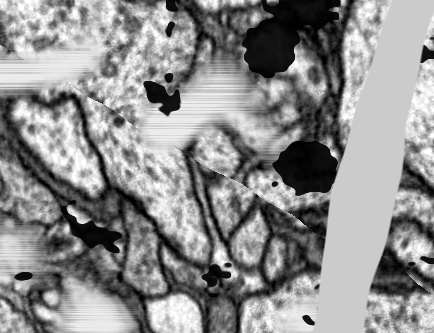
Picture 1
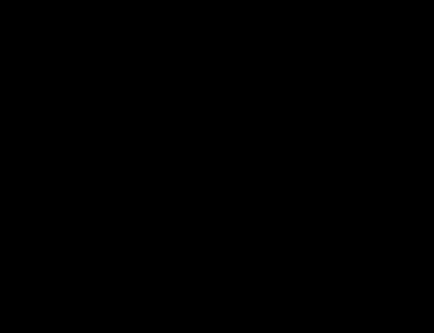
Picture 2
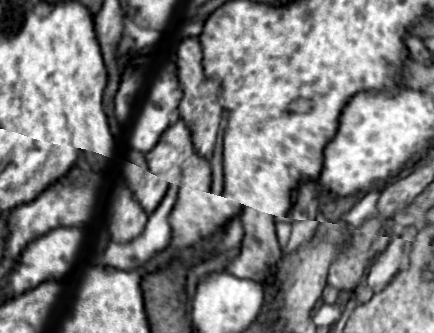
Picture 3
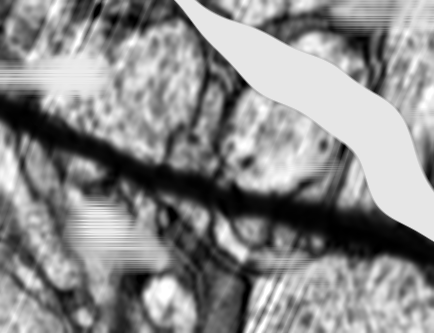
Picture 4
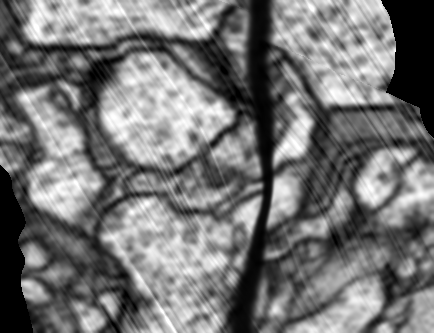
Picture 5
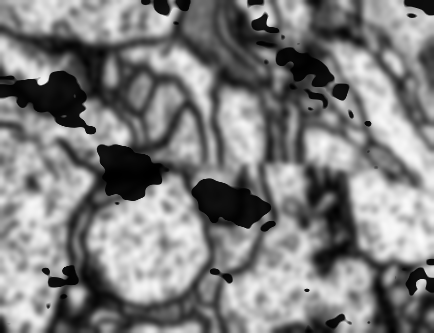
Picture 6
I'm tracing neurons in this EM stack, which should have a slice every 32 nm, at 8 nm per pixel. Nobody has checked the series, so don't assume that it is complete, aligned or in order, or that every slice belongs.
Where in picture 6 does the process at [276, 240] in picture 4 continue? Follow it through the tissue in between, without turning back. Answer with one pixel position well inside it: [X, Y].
[141, 85]

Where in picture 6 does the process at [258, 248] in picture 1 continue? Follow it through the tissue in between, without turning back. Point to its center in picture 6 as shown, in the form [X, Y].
[166, 100]

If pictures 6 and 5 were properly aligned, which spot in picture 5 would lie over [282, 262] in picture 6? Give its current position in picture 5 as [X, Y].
[189, 245]

